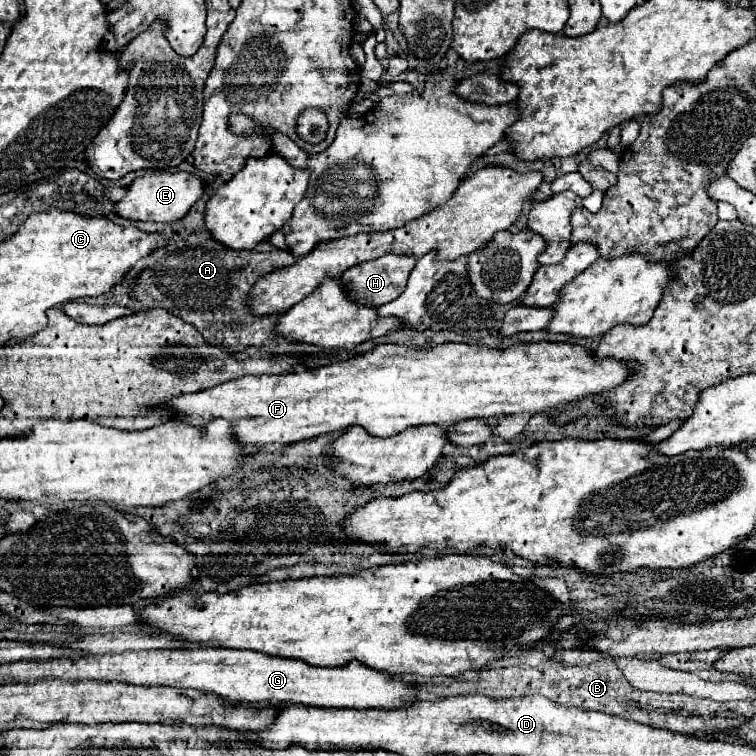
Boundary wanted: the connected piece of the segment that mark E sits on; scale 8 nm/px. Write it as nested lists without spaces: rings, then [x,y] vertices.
[[[148,170],[144,176],[136,178],[126,196],[114,204],[114,212],[120,218],[128,220],[152,220],[152,222],[174,222],[188,214],[188,210],[198,202],[204,192],[204,184],[200,178],[188,172],[162,172]]]

